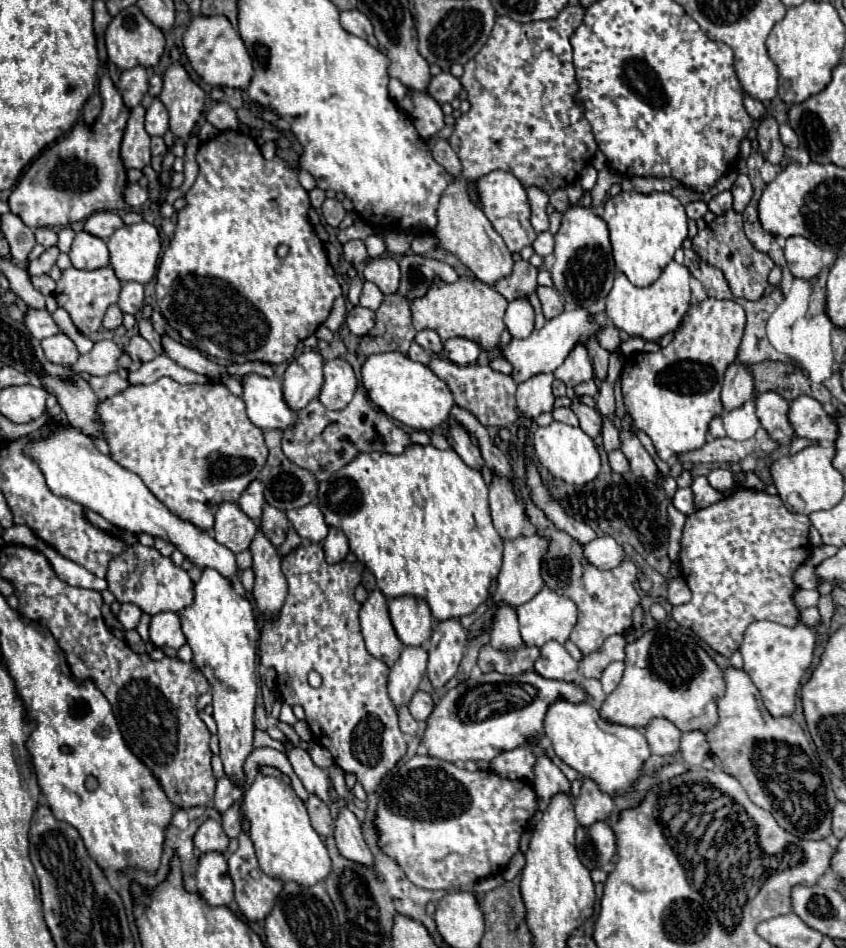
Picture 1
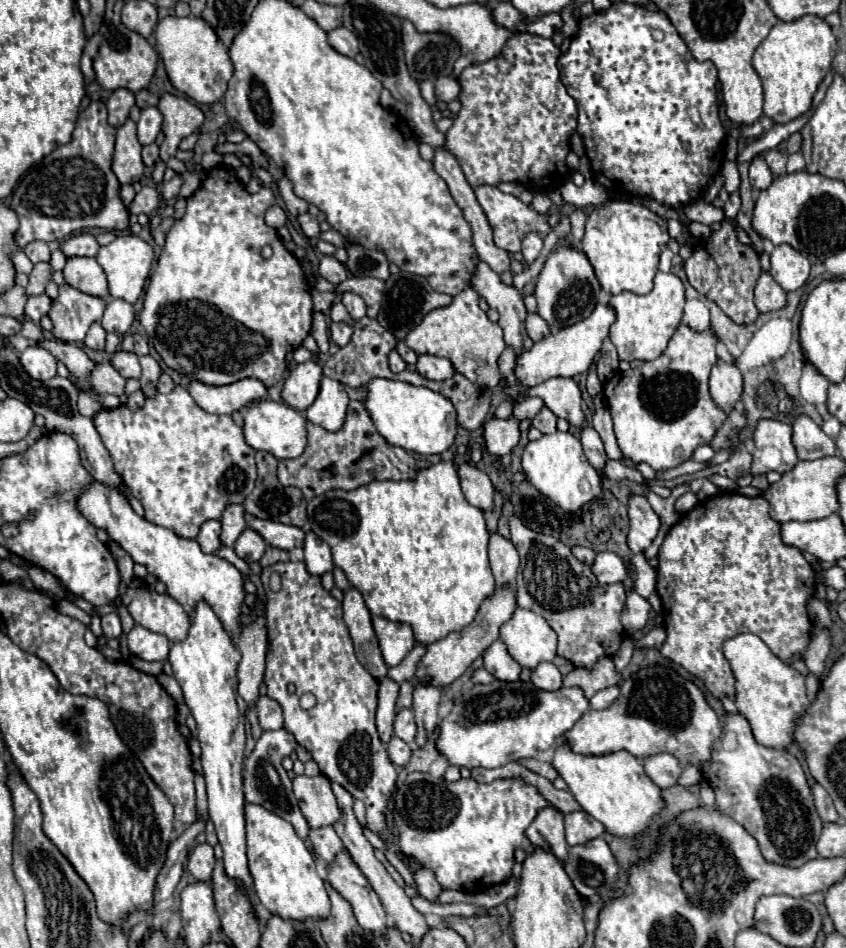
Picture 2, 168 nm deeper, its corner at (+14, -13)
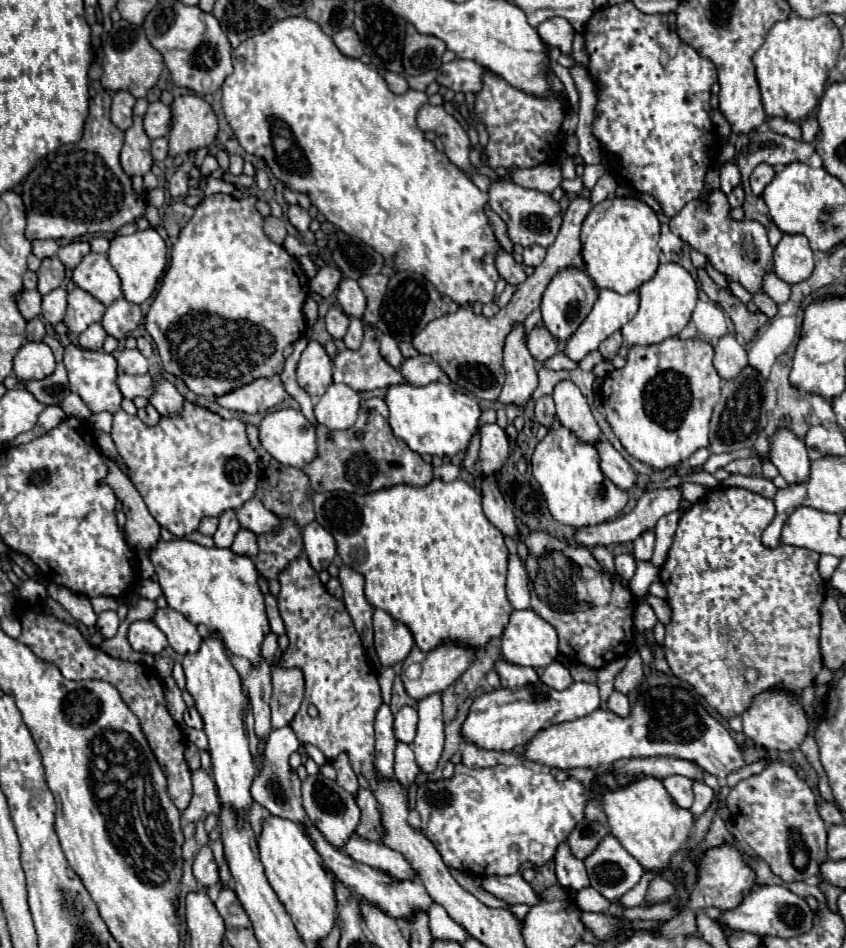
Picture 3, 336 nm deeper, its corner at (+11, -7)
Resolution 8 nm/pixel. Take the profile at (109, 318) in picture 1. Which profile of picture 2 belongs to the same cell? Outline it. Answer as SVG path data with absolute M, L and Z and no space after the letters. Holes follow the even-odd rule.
M96 322L92 324L92 328L88 330L86 338L84 338L84 346L90 348L90 350L104 350L104 338L106 338L106 332L104 328Z

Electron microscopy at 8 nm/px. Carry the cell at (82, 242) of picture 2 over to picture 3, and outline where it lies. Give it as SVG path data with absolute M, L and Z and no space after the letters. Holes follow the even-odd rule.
M79 240L79 242L71 242L71 244L61 246L59 252L57 252L57 256L61 258L61 262L63 262L67 268L75 268L75 266L83 260L83 256L87 256L89 252L91 252L89 242Z

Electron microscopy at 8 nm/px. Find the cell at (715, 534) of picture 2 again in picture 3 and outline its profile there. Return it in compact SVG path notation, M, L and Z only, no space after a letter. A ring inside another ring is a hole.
M725 486L713 488L713 490L705 492L705 496L701 496L691 508L687 508L683 512L677 532L673 536L673 544L667 552L667 560L659 572L661 582L669 594L667 602L671 606L671 622L665 626L665 642L663 642L669 668L675 676L687 680L725 718L743 714L743 710L749 708L749 702L755 694L759 694L767 688L773 688L773 686L781 686L793 694L801 694L801 690L815 680L815 676L819 674L819 670L823 666L823 658L819 652L819 606L825 600L827 584L817 572L819 554L813 550L807 550L807 548L787 546L783 542L779 542L777 548L765 546L761 542L761 536L763 536L765 528L773 522L773 518L775 518L775 504L771 498L765 498L765 496L745 490L745 488L725 488Z

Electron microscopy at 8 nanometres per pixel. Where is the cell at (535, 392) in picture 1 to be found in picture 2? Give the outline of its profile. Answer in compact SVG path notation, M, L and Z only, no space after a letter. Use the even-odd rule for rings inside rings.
M512 416L510 420L486 420L484 422L484 448L488 454L500 458L512 452L512 448L520 440L520 430L518 430L518 420Z

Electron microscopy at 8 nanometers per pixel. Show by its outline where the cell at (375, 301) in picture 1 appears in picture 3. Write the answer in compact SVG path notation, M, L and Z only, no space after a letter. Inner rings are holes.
M345 278L341 284L339 284L339 290L337 290L337 302L339 306L351 314L351 316L357 316L357 318L363 318L363 312L365 312L365 294L363 290L359 288L359 284L355 280L349 280Z

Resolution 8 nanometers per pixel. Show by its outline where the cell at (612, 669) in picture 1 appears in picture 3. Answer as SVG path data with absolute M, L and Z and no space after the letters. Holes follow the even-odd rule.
M617 690L609 696L607 700L607 708L619 716L627 716L629 714L629 700L625 694L619 694Z

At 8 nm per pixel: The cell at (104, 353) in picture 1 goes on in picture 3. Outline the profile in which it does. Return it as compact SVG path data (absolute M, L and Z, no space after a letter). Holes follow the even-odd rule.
M117 374L117 386L123 396L151 396L151 376L131 376L131 374Z

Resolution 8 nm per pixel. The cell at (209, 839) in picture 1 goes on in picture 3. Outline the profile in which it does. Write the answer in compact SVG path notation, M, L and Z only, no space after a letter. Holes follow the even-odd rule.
M203 846L199 850L199 854L195 856L193 874L195 874L197 882L203 886L211 886L211 884L219 882L219 868L215 864L215 858L213 858L213 852L209 846Z

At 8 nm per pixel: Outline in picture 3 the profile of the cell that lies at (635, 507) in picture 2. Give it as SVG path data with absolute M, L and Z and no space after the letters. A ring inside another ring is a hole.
M647 530L647 534L641 534L633 542L633 556L637 560L651 560L653 548L655 548L655 534L653 534L653 530Z

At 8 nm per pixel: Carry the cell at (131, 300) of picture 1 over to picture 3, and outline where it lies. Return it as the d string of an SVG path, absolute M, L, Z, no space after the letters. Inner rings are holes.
M125 298L115 300L111 306L107 306L107 312L103 316L103 328L107 334L111 334L117 340L123 340L133 332L141 320L141 308L137 304L127 302Z

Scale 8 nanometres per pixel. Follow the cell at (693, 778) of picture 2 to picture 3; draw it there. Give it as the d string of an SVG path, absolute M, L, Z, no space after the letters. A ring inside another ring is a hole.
M693 782L693 794L695 794L695 802L691 806L691 812L695 816L701 816L709 808L715 792L705 782Z

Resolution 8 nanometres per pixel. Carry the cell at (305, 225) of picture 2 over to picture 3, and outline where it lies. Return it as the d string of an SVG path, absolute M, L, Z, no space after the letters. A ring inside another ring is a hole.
M289 206L289 222L299 230L299 232L305 232L309 230L309 224L311 224L311 216L307 210L303 210L301 206Z

